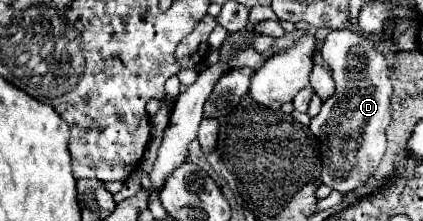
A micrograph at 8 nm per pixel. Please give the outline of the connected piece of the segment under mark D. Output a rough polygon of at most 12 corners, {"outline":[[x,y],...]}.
{"outline":[[331,31],[335,93],[309,129],[323,183],[349,193],[385,155],[391,67],[373,39]]}

